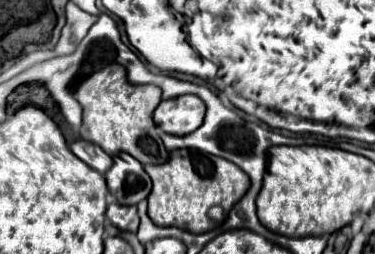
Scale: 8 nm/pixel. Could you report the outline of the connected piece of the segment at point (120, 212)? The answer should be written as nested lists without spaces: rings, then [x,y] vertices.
[[[110,204],[108,210],[106,210],[106,216],[120,230],[128,230],[128,232],[136,232],[138,230],[138,212],[136,212],[136,206]]]

